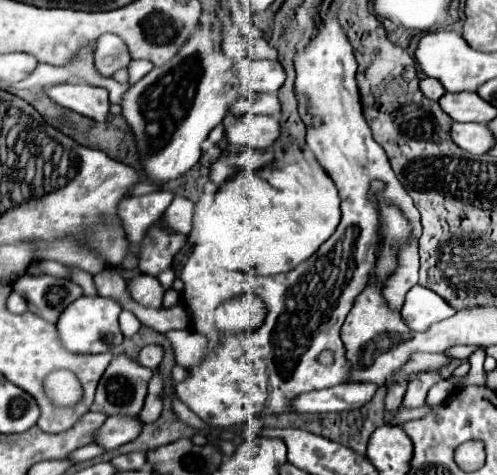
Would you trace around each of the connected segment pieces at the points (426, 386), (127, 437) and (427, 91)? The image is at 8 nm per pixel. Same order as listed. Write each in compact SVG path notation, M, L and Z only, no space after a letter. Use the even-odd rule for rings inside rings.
M426 371L417 374L407 387L407 393L403 397L403 405L401 407L421 407L423 401L426 400L427 392L438 381L441 380L437 372Z
M107 417L107 421L95 431L93 441L103 445L105 451L111 451L133 441L141 433L141 427L143 425L137 421L137 417Z
M431 77L421 79L421 81L419 81L419 89L421 89L421 93L423 93L425 97L429 97L429 99L433 99L433 101L437 101L437 99L445 93L443 85L441 85L439 81L431 79Z

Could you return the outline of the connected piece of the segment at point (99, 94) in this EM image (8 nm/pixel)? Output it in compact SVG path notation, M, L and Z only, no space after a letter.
M59 83L47 87L45 93L51 101L95 121L105 121L109 113L107 91L101 87L91 87L87 83Z

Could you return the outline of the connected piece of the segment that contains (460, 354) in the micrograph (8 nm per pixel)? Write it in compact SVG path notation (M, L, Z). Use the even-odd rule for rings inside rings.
M459 345L448 349L447 351L444 352L444 354L450 358L466 359L476 349L478 349L477 346Z

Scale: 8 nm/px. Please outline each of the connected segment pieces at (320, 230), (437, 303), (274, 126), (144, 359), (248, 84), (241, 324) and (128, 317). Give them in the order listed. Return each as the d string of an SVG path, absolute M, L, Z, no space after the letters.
M295 143L287 145L283 157L269 163L269 167L255 173L239 169L217 189L217 193L205 194L202 189L199 194L194 204L192 230L188 234L188 238L196 238L189 255L197 251L201 257L209 257L215 263L215 269L243 271L251 277L275 277L275 273L295 269L333 235L341 219L341 197L335 183L331 183L331 177L317 161L307 161L305 151Z
M415 285L409 289L405 305L401 309L403 321L413 331L427 331L431 325L453 317L457 311L447 305L443 297L433 293L431 289L425 289L421 285Z
M227 115L223 119L225 139L231 145L243 145L251 149L265 149L269 147L279 135L279 121L277 117L265 115Z
M147 345L141 349L141 353L137 355L137 361L143 365L143 367L149 367L149 369L155 369L159 365L163 357L163 349L159 345Z
M239 59L233 63L233 73L243 89L257 93L277 93L285 81L285 71L277 61Z
M245 293L241 297L235 297L235 301L227 301L219 305L215 311L215 325L221 333L241 333L241 331L253 331L261 325L263 315L267 307L259 297L253 293Z
M121 311L119 325L121 325L121 331L123 331L125 337L133 337L139 331L139 327L141 327L139 319L131 311Z

